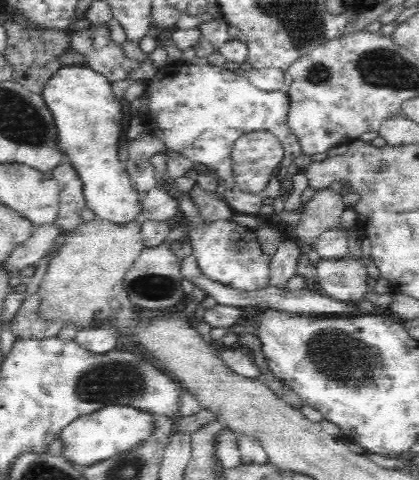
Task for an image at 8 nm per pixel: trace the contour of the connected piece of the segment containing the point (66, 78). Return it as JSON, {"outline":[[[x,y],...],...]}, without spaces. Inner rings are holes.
{"outline":[[[63,66],[51,77],[40,95],[53,116],[55,150],[67,157],[68,165],[81,180],[86,208],[92,209],[97,219],[105,221],[121,223],[136,218],[141,211],[141,202],[128,170],[119,157],[123,111],[112,91],[112,83],[89,66]]]}

